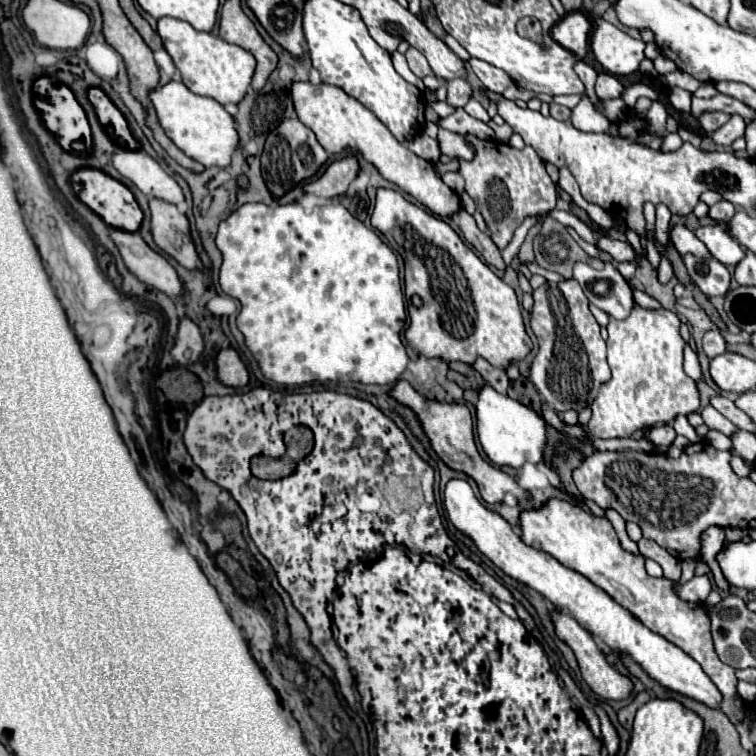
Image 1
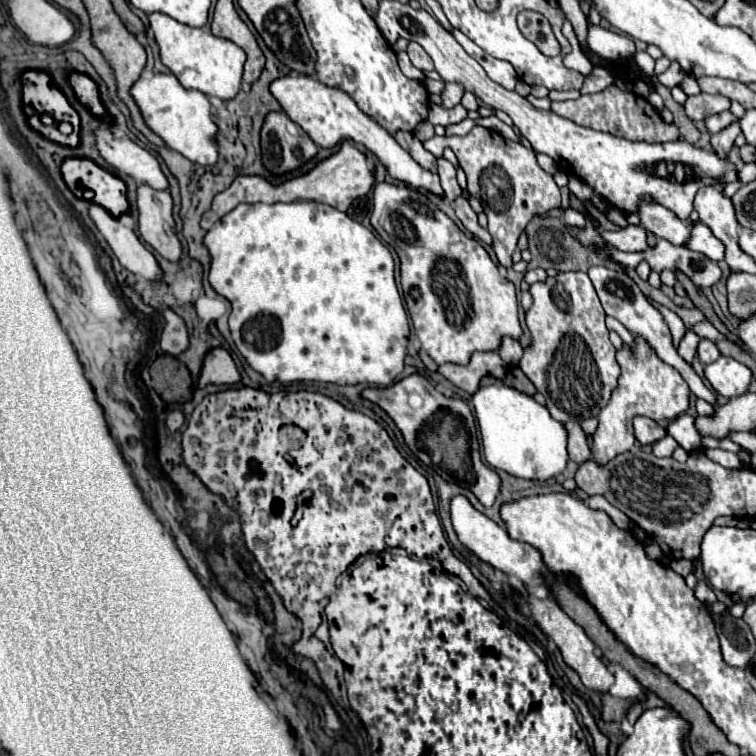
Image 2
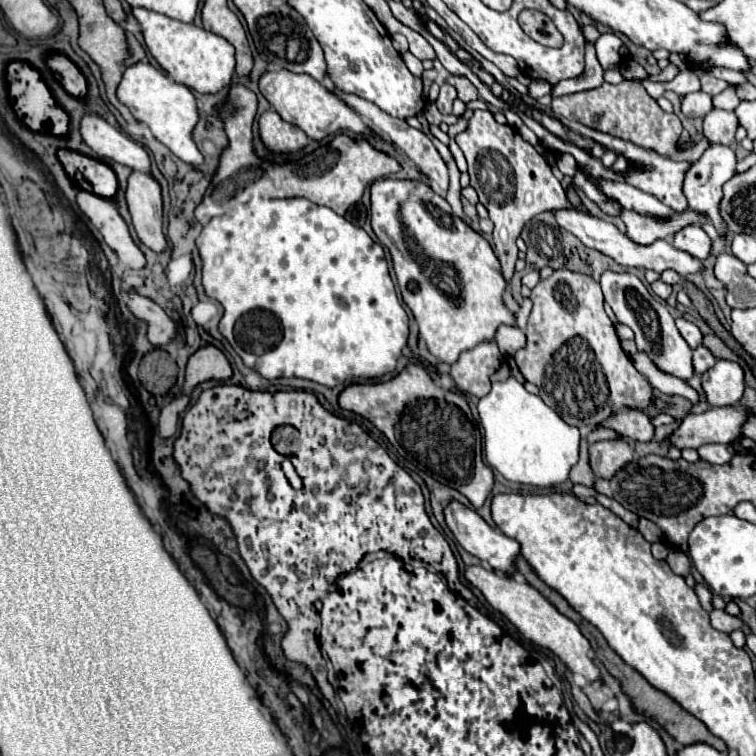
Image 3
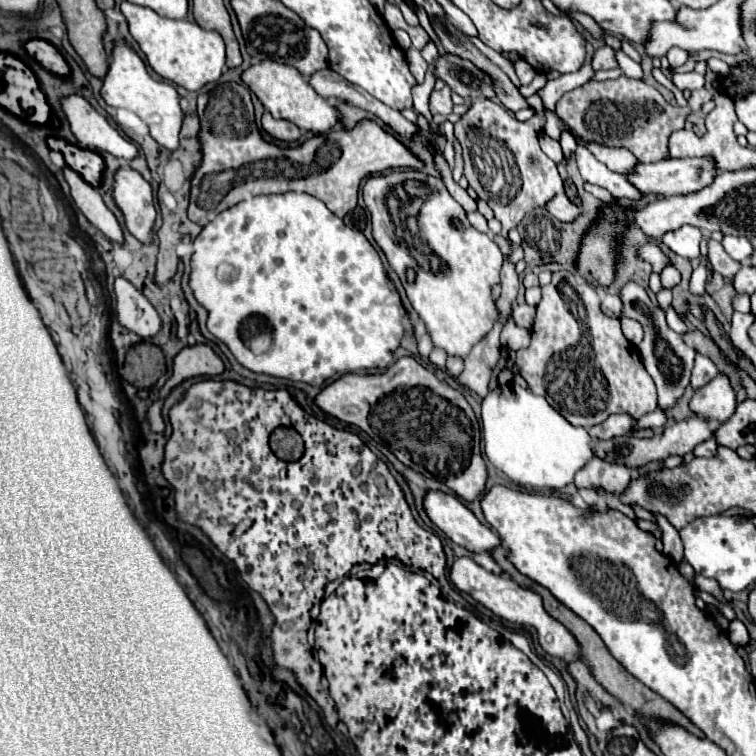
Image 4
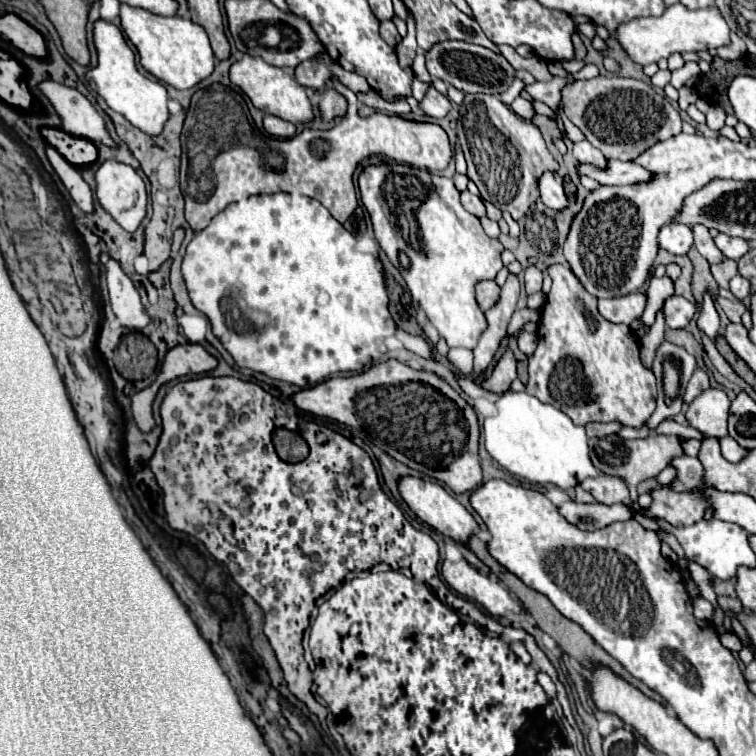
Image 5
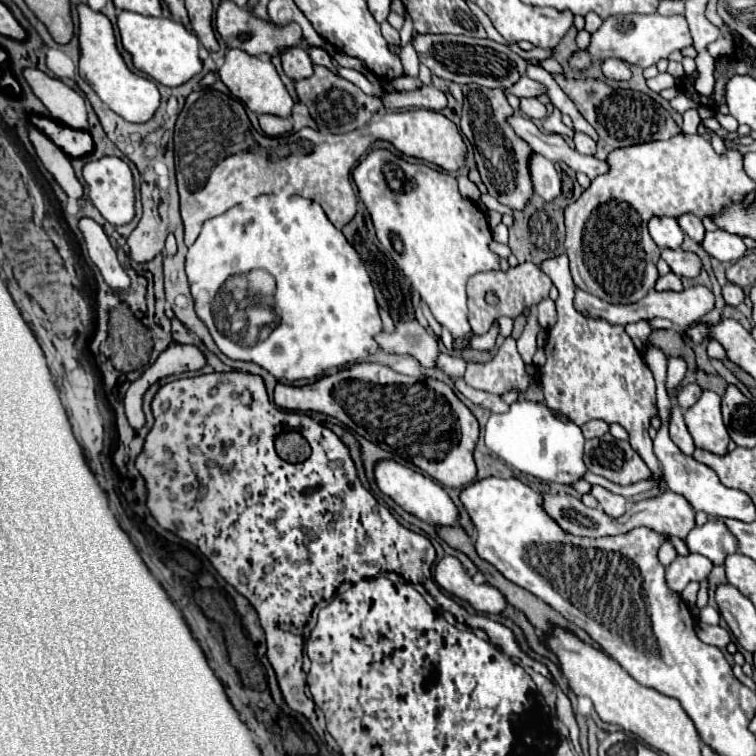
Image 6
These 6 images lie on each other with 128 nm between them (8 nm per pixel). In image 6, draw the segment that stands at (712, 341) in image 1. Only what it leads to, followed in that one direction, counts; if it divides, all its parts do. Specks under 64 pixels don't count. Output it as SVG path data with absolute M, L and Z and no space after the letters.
M686 384L682 390L682 410L688 410L702 394L702 388L698 384Z

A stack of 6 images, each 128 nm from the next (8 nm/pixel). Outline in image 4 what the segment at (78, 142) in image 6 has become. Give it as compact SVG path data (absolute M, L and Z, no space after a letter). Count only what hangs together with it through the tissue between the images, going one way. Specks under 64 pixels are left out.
M48 138L48 146L52 150L62 152L66 166L72 168L74 172L78 172L90 186L98 188L102 184L102 172L104 172L104 160L100 154L92 152L92 150L84 150L80 146L68 144L66 140L60 138Z

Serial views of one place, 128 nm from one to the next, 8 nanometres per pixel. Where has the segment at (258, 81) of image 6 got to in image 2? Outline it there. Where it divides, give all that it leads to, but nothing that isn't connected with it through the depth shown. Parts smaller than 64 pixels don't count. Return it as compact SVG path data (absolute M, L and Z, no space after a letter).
M294 74L294 76L284 76L272 82L270 92L274 98L282 104L284 112L322 148L334 148L336 144L344 140L352 140L358 144L364 144L370 152L376 154L376 158L382 162L386 172L404 184L408 184L414 190L426 190L436 196L444 196L444 190L440 186L438 174L424 170L412 156L394 140L390 132L386 132L378 122L374 122L368 114L364 114L356 102L342 92L340 88L330 88L322 82L318 82L312 76L304 74Z

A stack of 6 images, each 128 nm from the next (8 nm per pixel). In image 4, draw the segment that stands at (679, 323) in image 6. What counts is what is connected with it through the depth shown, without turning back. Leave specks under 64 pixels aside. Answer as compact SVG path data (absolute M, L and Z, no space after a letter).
M606 294L604 300L602 300L602 312L612 316L612 318L618 318L620 316L620 298L612 296L612 294Z

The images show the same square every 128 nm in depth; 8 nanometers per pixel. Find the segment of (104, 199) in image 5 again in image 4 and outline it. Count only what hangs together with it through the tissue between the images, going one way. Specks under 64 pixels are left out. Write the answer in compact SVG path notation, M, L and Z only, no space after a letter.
M122 166L116 172L114 202L122 210L130 234L134 234L144 244L152 242L156 208L152 186L142 178L142 174L132 170L130 166Z

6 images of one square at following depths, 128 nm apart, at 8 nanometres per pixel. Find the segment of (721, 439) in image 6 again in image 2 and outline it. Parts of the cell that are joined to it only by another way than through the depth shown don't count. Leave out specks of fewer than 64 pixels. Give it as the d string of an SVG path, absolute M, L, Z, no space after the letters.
M720 356L716 362L706 364L704 372L712 388L726 398L744 394L752 382L752 370L730 356Z

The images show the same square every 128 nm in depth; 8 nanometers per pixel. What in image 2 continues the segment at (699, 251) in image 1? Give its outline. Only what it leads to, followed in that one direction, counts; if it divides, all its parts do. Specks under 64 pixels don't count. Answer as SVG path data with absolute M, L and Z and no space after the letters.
M640 204L638 212L642 226L676 246L684 246L690 240L690 228L672 210L660 204Z

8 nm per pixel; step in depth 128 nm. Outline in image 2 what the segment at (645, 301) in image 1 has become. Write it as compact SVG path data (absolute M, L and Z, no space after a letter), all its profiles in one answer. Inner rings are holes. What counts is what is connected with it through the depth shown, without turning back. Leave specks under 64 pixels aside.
M566 210L564 212L564 220L572 228L578 228L578 230L584 230L586 228L586 218L580 212L576 212L576 210ZM647 297L647 298L648 298L649 302L656 309L658 309L664 316L664 318L668 324L668 327L670 329L671 335L672 335L673 345L675 346L675 348L678 348L679 343L686 331L686 326L685 326L684 322L673 311L660 305L656 301L652 300L651 298L649 298L649 297Z

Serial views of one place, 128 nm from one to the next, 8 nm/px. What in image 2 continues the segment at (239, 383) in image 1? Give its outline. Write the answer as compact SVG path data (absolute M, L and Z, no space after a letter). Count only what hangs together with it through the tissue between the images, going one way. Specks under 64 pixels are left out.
M214 348L204 358L202 374L198 380L198 386L208 384L236 384L240 382L240 372L232 360L232 356L224 348Z

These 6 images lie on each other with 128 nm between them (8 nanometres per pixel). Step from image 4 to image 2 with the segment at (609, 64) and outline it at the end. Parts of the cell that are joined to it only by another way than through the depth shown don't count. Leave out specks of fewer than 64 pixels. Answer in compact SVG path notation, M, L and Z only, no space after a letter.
M588 22L586 42L594 54L598 54L600 58L604 58L608 62L614 62L620 58L634 58L634 54L636 54L636 46L634 46L632 38L606 30L602 26L596 26L592 22Z

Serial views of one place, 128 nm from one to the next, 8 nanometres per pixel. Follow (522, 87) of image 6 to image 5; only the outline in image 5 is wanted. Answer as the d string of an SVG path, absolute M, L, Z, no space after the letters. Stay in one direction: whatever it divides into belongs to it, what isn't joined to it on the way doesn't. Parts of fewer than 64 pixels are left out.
M554 76L552 80L548 82L534 82L530 86L526 86L526 92L534 98L534 100L540 100L544 102L546 106L550 106L556 114L558 114L558 106L560 106L560 92L566 84L574 82L574 78L560 78L560 76Z

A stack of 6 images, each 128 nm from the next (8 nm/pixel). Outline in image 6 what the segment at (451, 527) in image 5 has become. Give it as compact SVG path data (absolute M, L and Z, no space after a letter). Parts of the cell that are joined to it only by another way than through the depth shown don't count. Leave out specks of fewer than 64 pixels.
M382 460L376 464L376 470L374 470L374 476L376 476L376 484L378 488L388 494L396 504L400 504L406 512L414 514L416 518L432 524L432 526L456 526L458 520L460 520L460 512L456 508L456 504L452 502L452 498L448 496L448 492L444 490L444 486L440 486L438 482L434 482L432 478L420 474L420 472L414 472L398 462L392 462L392 460Z

